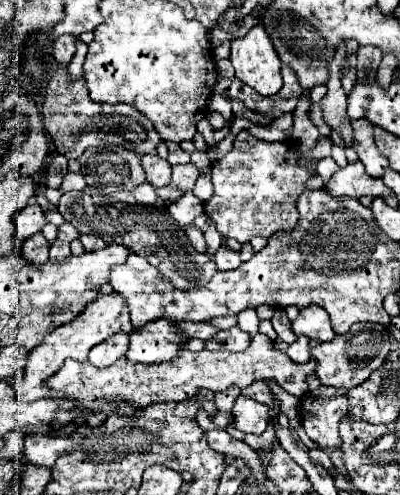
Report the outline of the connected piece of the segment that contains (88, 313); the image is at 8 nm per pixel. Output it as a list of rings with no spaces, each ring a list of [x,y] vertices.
[[[99,294],[93,302],[89,302],[83,312],[79,316],[75,316],[71,322],[57,326],[51,334],[47,334],[43,338],[43,342],[31,350],[27,366],[25,366],[25,374],[21,384],[17,386],[17,398],[21,402],[33,402],[39,398],[59,398],[63,394],[59,392],[49,392],[49,388],[45,388],[45,380],[49,376],[53,376],[67,358],[85,362],[87,360],[87,352],[89,348],[93,348],[95,344],[101,344],[103,340],[115,336],[117,332],[133,332],[133,324],[129,320],[129,312],[127,312],[127,300],[119,294]]]

